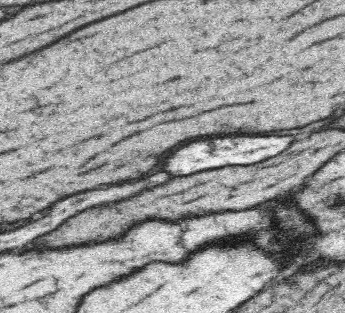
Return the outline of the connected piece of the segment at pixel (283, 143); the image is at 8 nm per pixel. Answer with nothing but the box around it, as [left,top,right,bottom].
[164,136,294,176]

